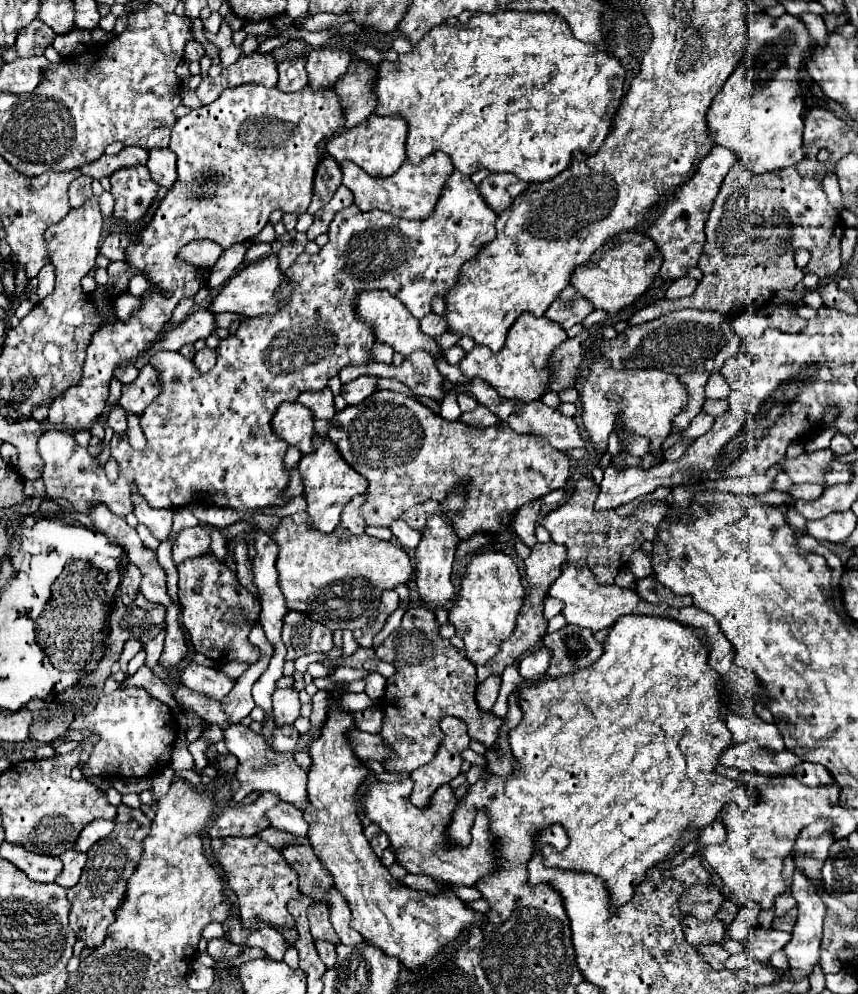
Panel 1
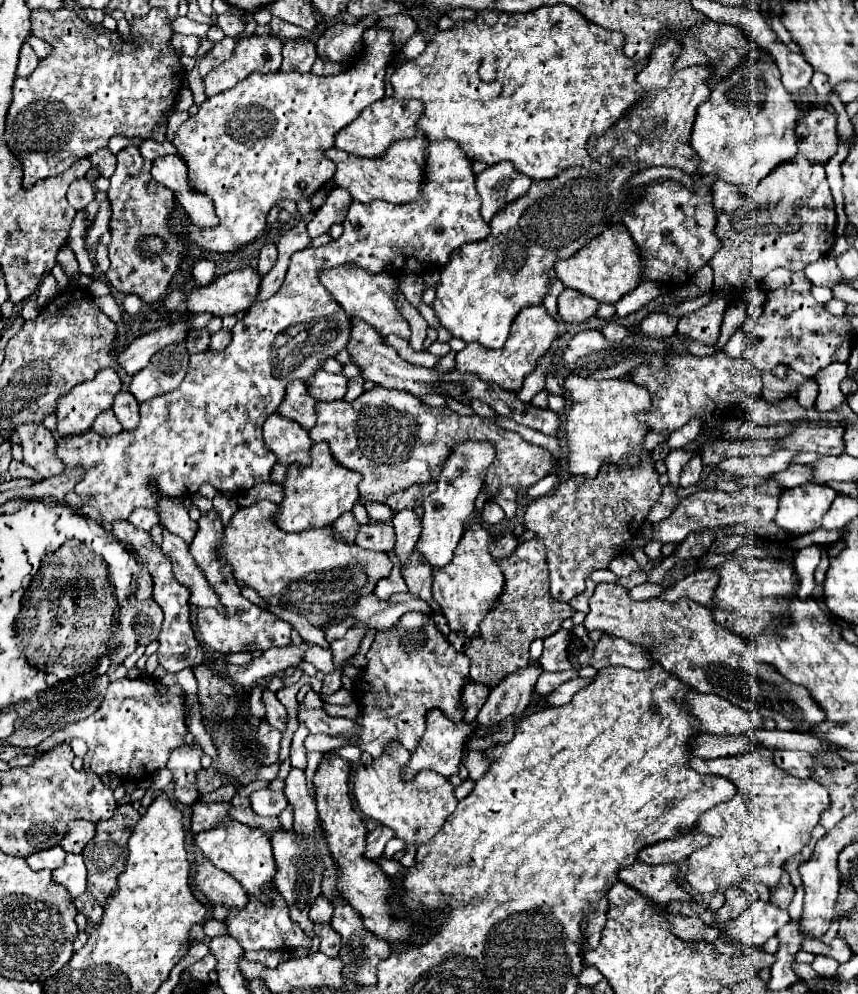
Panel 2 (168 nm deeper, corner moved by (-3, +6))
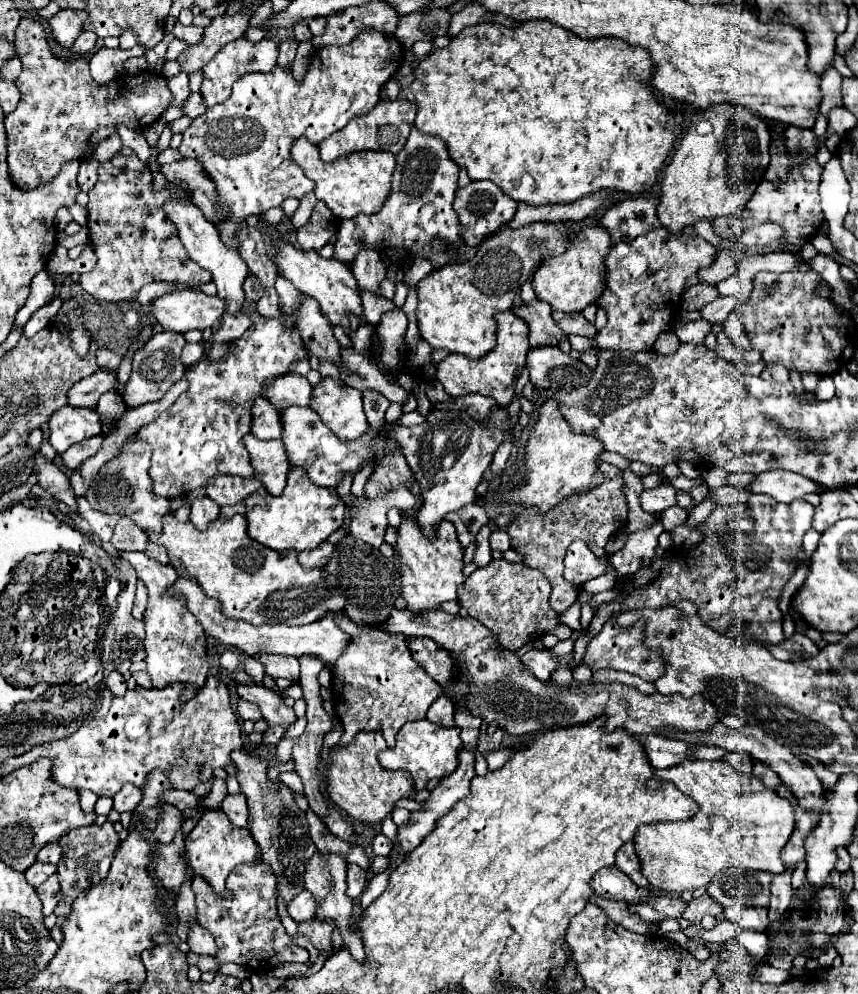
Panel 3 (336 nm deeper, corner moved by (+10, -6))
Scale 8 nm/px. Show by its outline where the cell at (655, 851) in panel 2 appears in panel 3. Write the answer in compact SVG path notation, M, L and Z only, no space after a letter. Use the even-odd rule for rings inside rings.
M632 841L624 843L620 853L616 853L616 867L620 867L638 887L648 887L646 877L640 873L640 859L634 853L634 845Z

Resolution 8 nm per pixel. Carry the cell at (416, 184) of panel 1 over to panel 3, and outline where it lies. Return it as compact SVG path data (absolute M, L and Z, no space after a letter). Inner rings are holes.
M300 137L292 149L292 159L304 169L306 177L314 181L314 193L320 201L328 205L328 209L340 219L352 219L358 213L372 215L376 213L390 191L390 179L396 165L396 157L388 151L356 151L344 155L332 163L320 159L318 147L312 145L308 139Z

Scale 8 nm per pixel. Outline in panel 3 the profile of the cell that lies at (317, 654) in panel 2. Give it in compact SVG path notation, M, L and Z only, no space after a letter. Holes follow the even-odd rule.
M256 653L258 661L264 665L264 675L270 675L272 679L290 679L298 681L300 665L296 657L280 657L280 655L268 655L268 653Z

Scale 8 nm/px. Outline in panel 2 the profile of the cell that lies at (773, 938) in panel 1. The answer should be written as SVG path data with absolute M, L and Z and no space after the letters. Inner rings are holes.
M755 901L745 913L727 923L727 933L745 947L763 947L769 937L775 937L777 931L791 921L785 909L779 909L771 903Z

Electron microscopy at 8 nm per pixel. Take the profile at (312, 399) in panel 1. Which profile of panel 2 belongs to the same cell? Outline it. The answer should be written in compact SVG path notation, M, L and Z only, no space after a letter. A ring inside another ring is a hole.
M291 381L287 385L287 395L281 407L277 409L281 415L297 421L307 431L317 425L317 411L315 411L317 399L309 395L309 387L305 381Z

